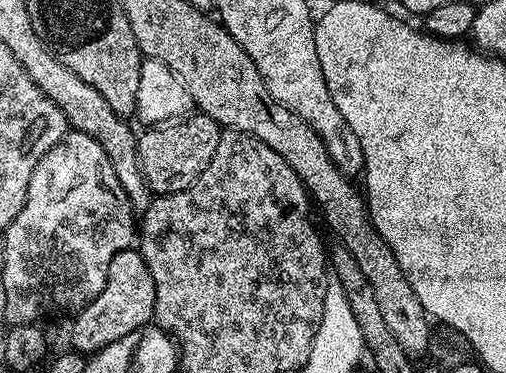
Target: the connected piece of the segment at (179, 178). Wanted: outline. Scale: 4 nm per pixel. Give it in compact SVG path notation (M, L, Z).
M198 112L188 113L186 116L166 124L160 124L144 129L144 134L138 135L139 144L139 170L145 176L152 195L176 194L205 168L209 168L209 160L213 160L213 152L217 152L217 144L221 137L221 127L214 122L208 114Z

